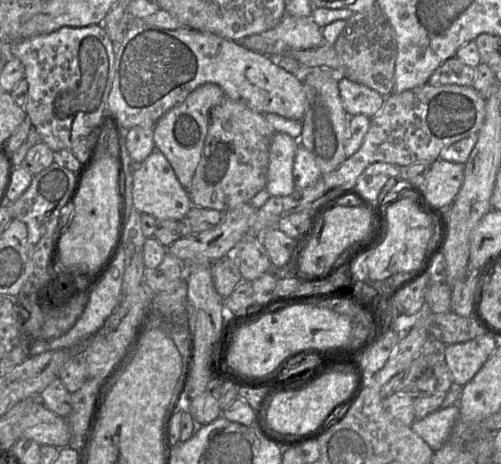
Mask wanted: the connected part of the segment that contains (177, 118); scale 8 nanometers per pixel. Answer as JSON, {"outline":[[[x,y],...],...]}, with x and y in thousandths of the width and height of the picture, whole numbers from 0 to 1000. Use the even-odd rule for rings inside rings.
{"outline":[[[409,179],[383,196],[363,222],[331,241],[307,272],[309,323],[327,332],[375,418],[415,287],[419,239],[447,213],[449,203],[435,183]]]}

